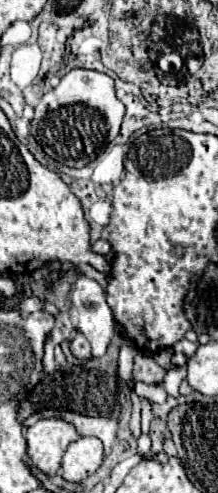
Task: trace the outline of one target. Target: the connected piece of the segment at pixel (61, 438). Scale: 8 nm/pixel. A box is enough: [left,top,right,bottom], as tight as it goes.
[25,417,79,477]

